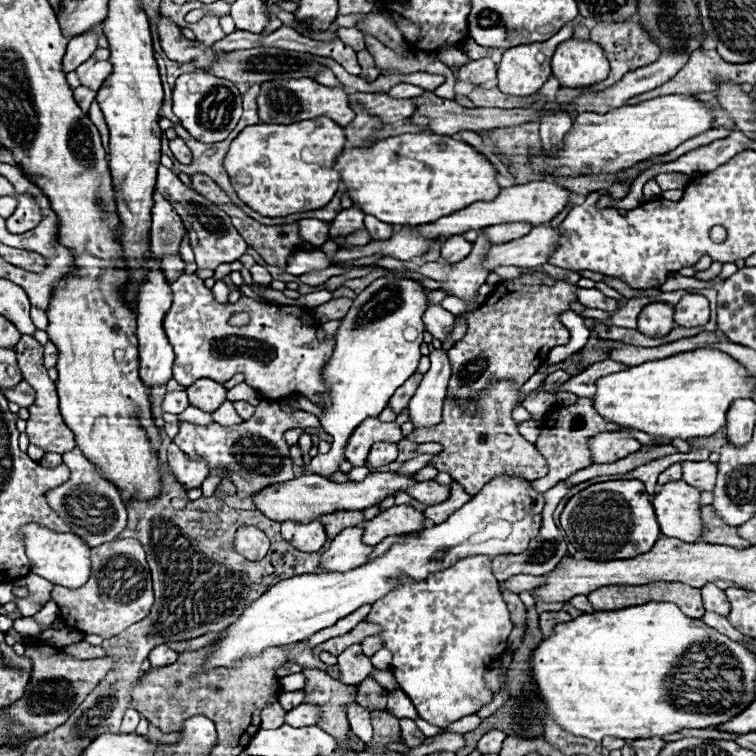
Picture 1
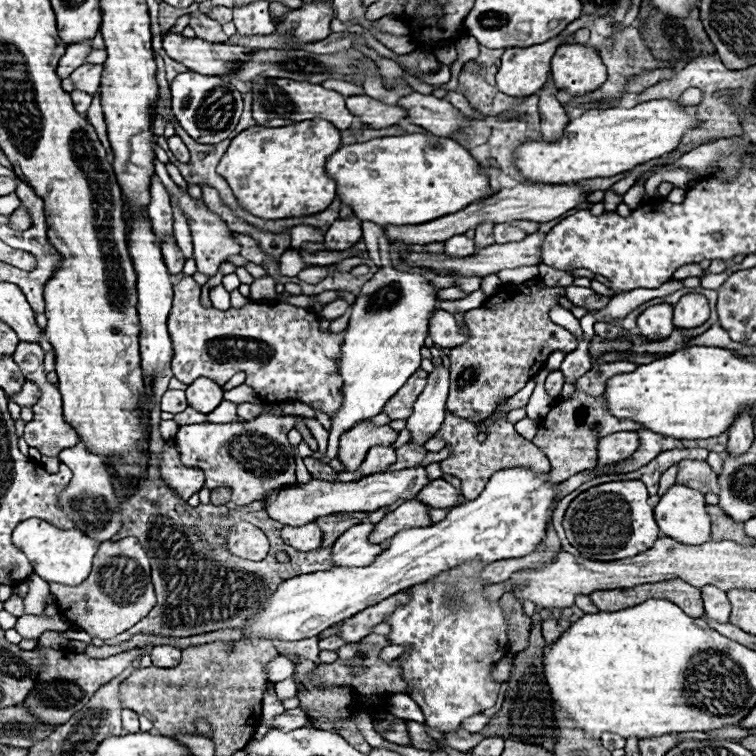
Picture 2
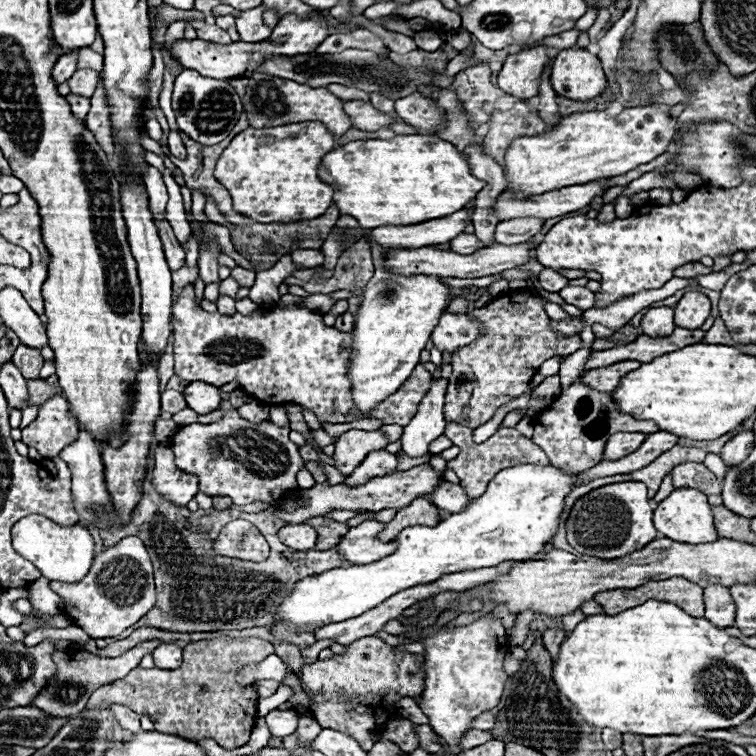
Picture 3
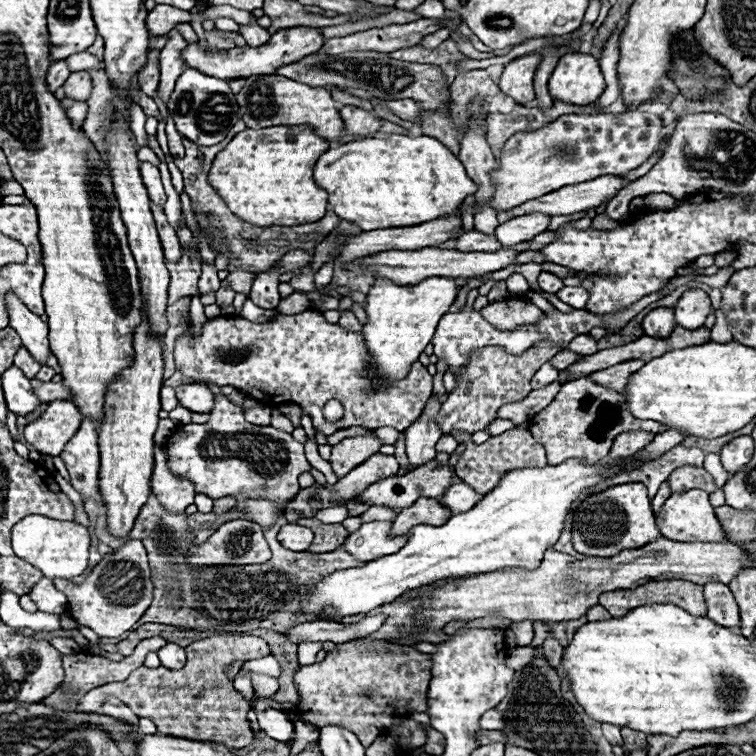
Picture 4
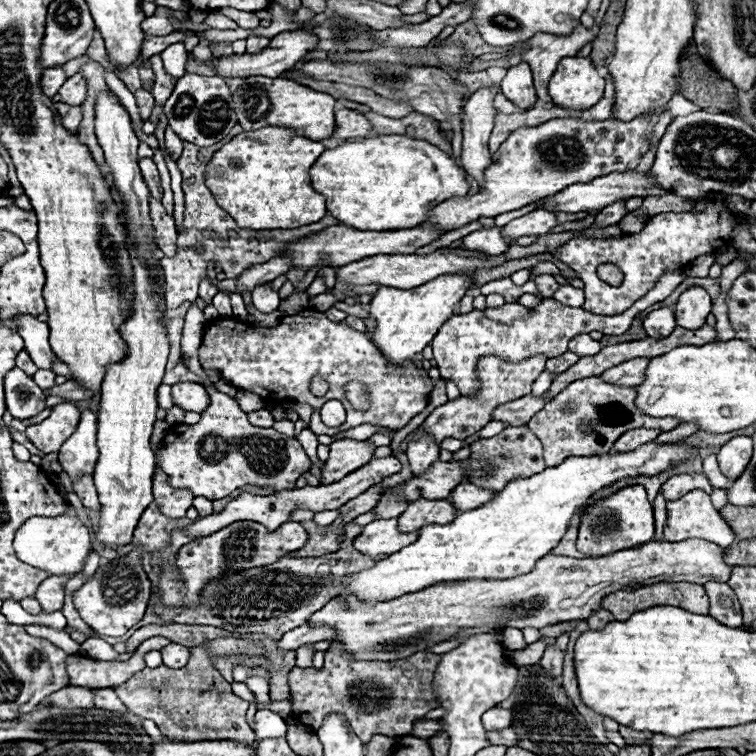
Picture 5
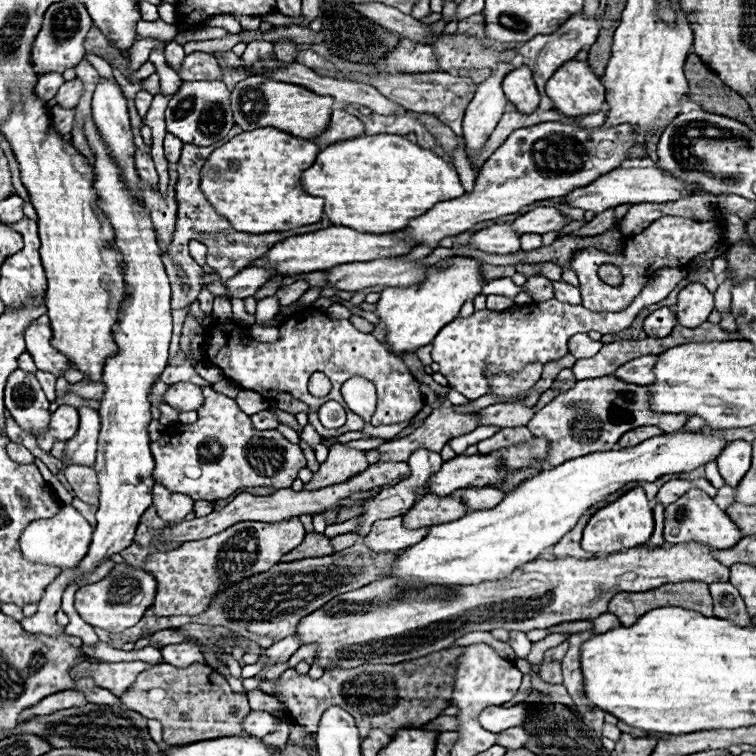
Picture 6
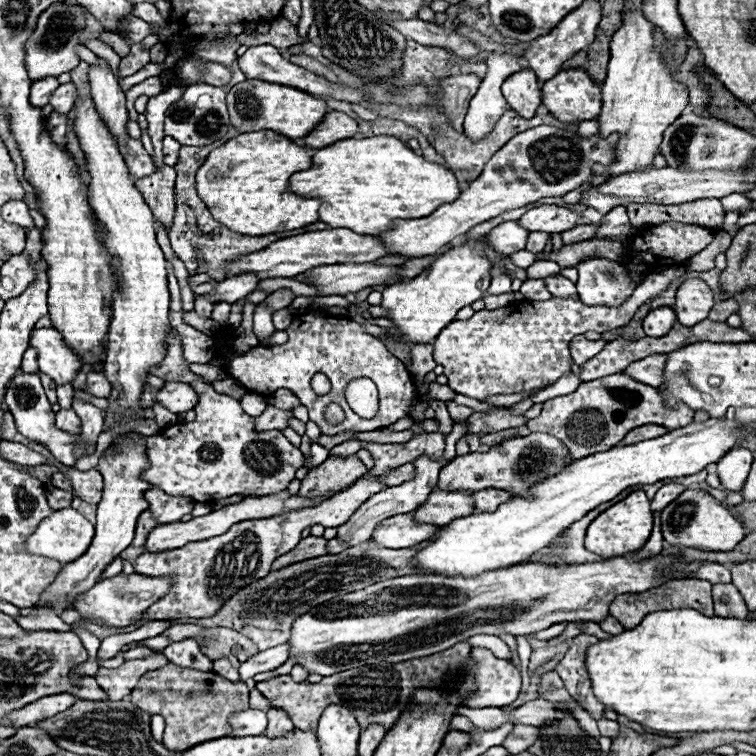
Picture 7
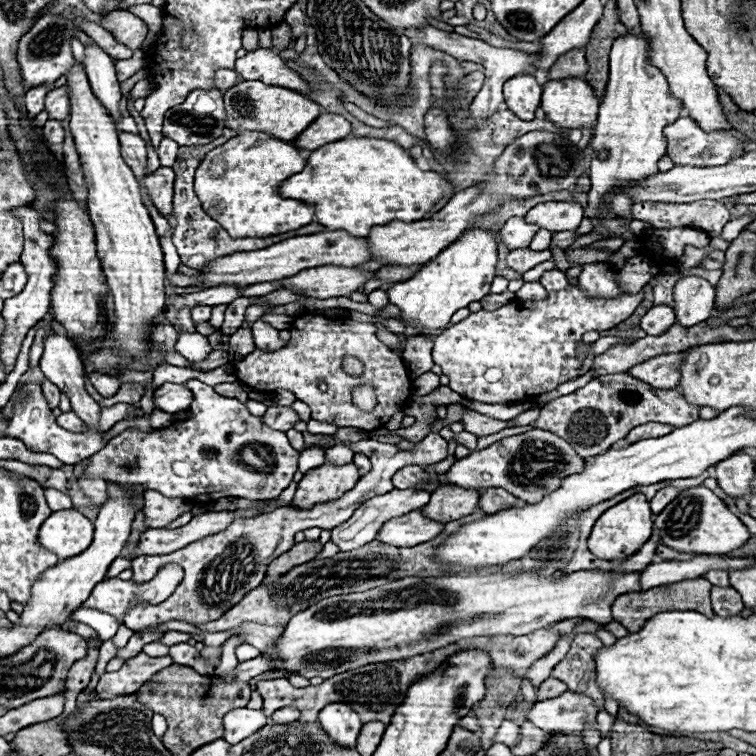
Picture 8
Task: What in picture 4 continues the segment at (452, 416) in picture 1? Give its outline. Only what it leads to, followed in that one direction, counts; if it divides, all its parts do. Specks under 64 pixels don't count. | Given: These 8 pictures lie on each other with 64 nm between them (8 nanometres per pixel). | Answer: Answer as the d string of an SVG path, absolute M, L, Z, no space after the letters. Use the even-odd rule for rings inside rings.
M506 430L500 436L488 438L484 444L474 444L470 442L470 436L466 432L454 432L452 434L460 444L466 444L466 450L462 452L462 458L456 462L454 470L458 474L458 478L462 482L468 482L474 490L480 490L482 494L486 494L488 490L496 488L496 484L500 482L500 478L504 474L508 474L510 470L518 470L518 468L540 468L546 464L546 454L540 442L536 442L532 438L532 434L528 430Z

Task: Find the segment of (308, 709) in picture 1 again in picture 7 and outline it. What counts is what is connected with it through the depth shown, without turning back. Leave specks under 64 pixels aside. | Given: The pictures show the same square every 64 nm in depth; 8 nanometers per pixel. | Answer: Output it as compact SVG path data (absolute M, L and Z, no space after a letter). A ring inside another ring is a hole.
M242 710L242 712L234 712L230 718L230 728L232 732L228 734L230 738L242 738L242 736L256 736L262 734L268 726L268 718L266 712L262 710Z

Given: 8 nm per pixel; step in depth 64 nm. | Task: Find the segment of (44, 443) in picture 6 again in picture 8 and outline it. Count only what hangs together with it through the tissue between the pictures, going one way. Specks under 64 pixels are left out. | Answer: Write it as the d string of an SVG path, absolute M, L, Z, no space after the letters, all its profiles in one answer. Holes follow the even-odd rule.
M66 412L66 414L60 414L58 420L56 420L64 430L70 430L70 432L84 432L88 426L74 414L74 412Z

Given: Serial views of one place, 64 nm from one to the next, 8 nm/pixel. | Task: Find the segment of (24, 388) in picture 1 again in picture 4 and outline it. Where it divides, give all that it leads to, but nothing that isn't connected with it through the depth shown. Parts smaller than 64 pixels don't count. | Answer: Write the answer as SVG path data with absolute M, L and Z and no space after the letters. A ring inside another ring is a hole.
M32 380L34 392L38 396L40 402L52 402L52 400L72 400L72 392L68 386L64 384L56 384L56 382L36 382Z

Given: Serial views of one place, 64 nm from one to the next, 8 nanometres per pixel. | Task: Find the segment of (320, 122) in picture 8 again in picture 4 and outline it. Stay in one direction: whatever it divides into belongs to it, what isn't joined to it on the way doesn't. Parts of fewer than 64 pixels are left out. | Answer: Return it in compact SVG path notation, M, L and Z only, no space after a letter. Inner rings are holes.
M344 106L340 110L340 118L344 122L344 136L354 134L354 136L368 136L378 132L380 120L374 116L374 112L366 112L356 106Z

